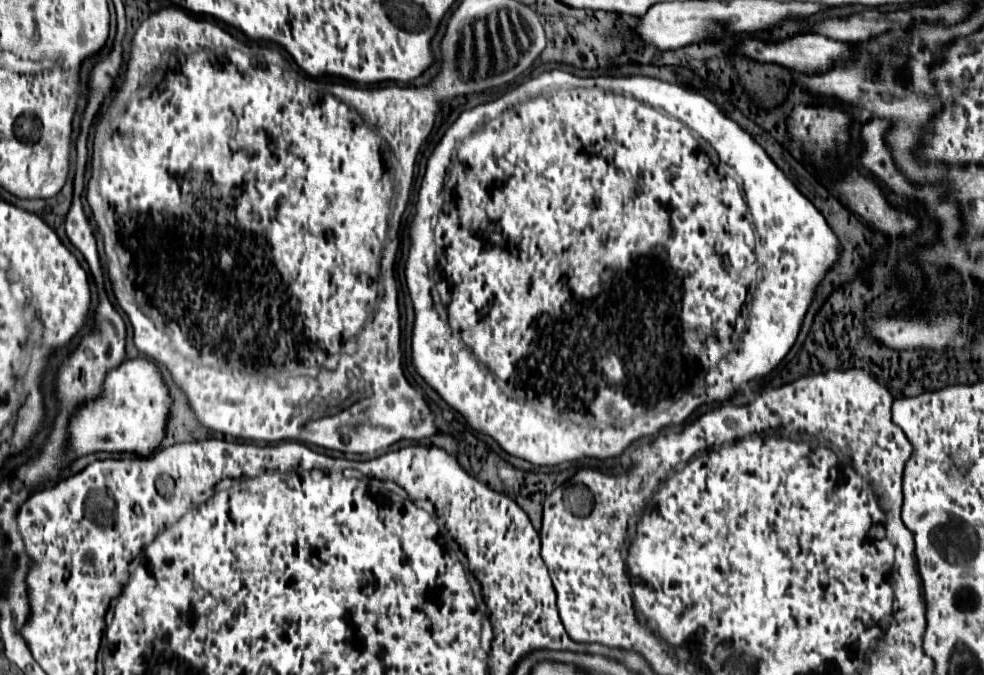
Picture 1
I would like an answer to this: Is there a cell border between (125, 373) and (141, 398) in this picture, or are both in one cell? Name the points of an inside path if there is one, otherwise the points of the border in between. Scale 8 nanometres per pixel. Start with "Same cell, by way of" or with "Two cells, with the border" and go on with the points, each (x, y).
Same cell, by way of (140, 382)

